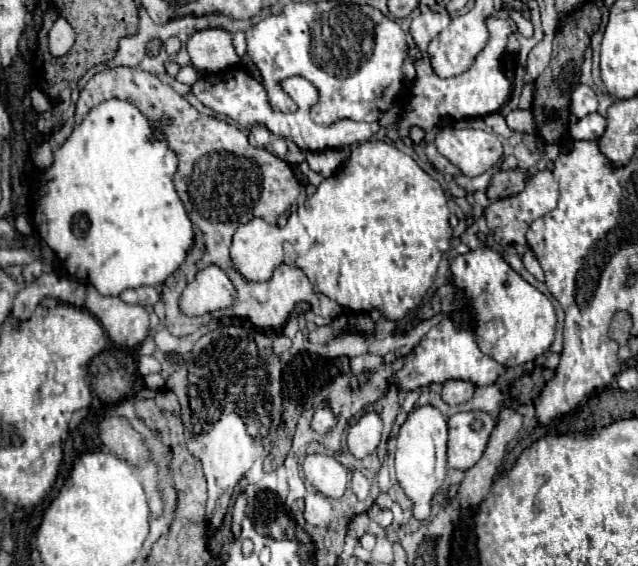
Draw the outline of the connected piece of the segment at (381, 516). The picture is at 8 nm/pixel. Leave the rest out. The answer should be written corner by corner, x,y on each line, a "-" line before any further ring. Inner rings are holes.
376,503
368,509
368,515
374,515
374,521
382,527
388,527
392,523
392,513
390,509
380,509

